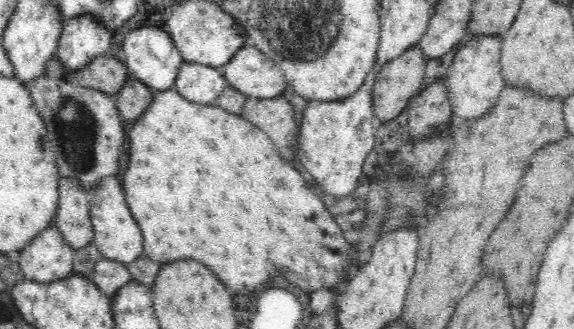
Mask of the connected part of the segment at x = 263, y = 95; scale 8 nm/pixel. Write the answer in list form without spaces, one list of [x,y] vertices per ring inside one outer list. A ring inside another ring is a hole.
[[[245,44],[225,66],[218,68],[229,86],[248,98],[273,99],[285,91],[286,77],[281,69],[255,46]]]

